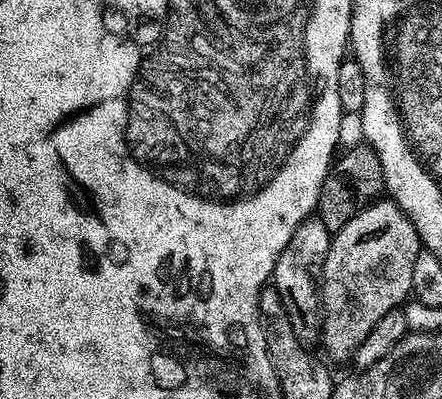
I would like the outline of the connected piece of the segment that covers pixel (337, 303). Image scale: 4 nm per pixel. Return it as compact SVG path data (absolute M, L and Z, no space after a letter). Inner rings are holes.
M378 201L364 207L359 214L351 217L351 221L347 221L347 225L343 225L343 229L339 229L332 236L329 244L329 252L327 253L327 261L323 265L323 277L321 278L321 305L323 308L323 322L321 324L321 343L333 355L352 356L353 350L361 344L363 337L367 337L367 333L371 333L371 329L375 329L375 325L379 325L379 321L383 321L383 317L387 317L387 313L398 310L410 298L411 295L411 272L415 266L415 257L423 250L421 238L417 235L415 225L409 219L408 215L404 215L397 208L397 204L392 201Z

